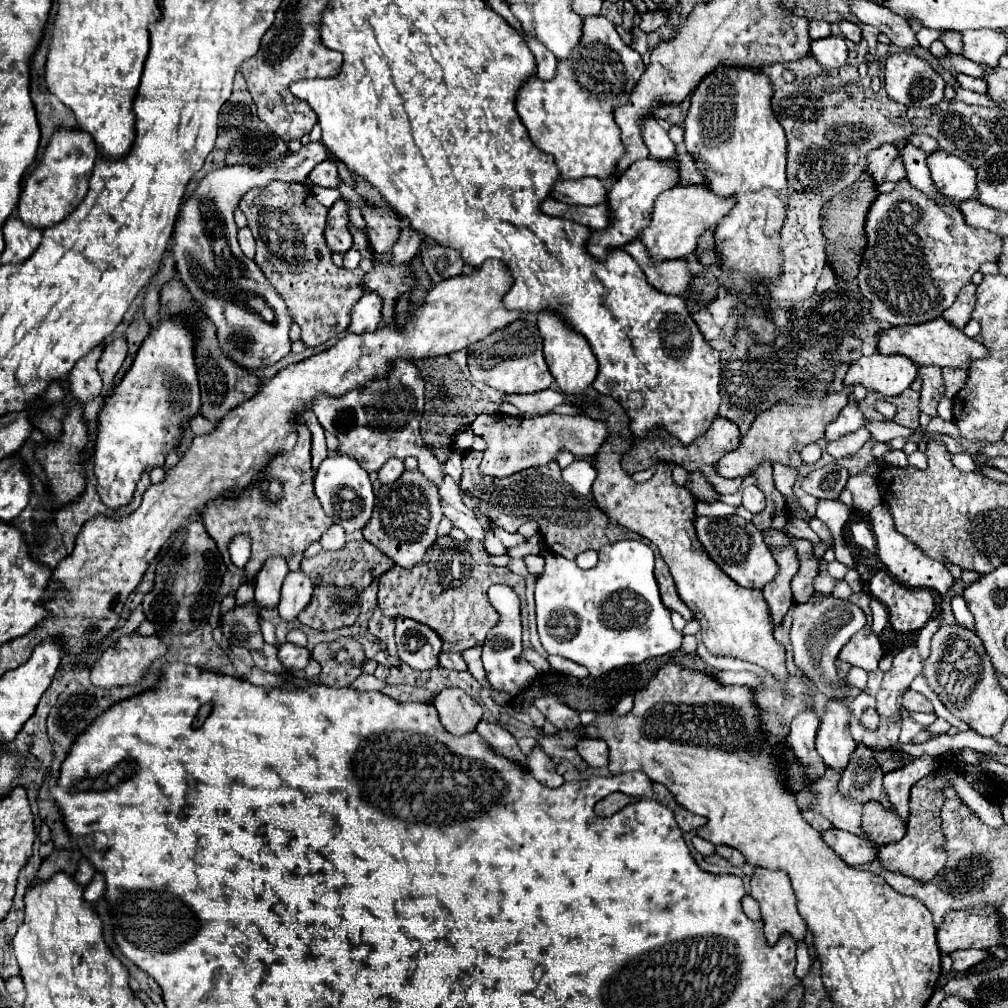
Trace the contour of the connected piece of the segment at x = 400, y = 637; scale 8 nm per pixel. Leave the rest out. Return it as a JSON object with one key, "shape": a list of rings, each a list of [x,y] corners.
{"shape":[[[396,618],[396,644],[400,660],[410,668],[424,672],[438,666],[444,640],[432,628],[416,620]]]}

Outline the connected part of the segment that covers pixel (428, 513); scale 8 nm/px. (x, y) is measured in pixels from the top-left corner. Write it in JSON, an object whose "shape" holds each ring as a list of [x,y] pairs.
{"shape":[[[406,470],[396,484],[386,484],[376,494],[376,508],[372,520],[364,528],[364,538],[376,544],[394,564],[402,568],[412,568],[420,564],[428,548],[438,540],[438,524],[442,520],[442,506],[438,498],[438,488],[428,484],[420,470]]]}

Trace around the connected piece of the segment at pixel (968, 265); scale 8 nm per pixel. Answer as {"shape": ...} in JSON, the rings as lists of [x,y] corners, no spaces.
{"shape":[[[900,180],[894,192],[880,194],[876,198],[876,204],[872,204],[868,212],[866,234],[868,248],[860,264],[858,286],[872,302],[872,314],[892,326],[920,324],[942,316],[942,312],[956,302],[958,292],[972,280],[972,274],[980,268],[980,264],[996,262],[1002,250],[1002,240],[996,234],[968,226],[958,210],[938,206],[906,180]]]}

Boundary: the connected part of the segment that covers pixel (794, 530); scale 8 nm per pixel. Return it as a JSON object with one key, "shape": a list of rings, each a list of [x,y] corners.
{"shape":[[[790,516],[788,522],[786,522],[786,534],[790,538],[806,538],[810,542],[816,544],[816,540],[820,540],[808,526],[808,522],[804,522],[802,518],[796,518],[796,516]]]}

